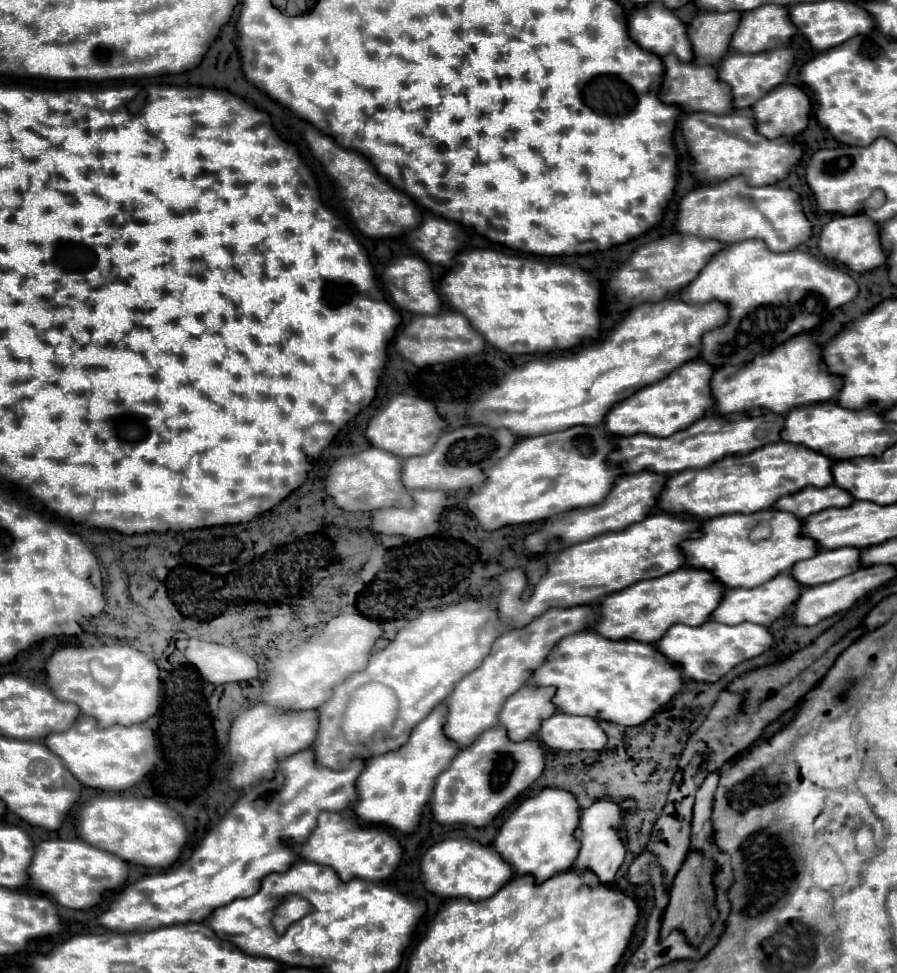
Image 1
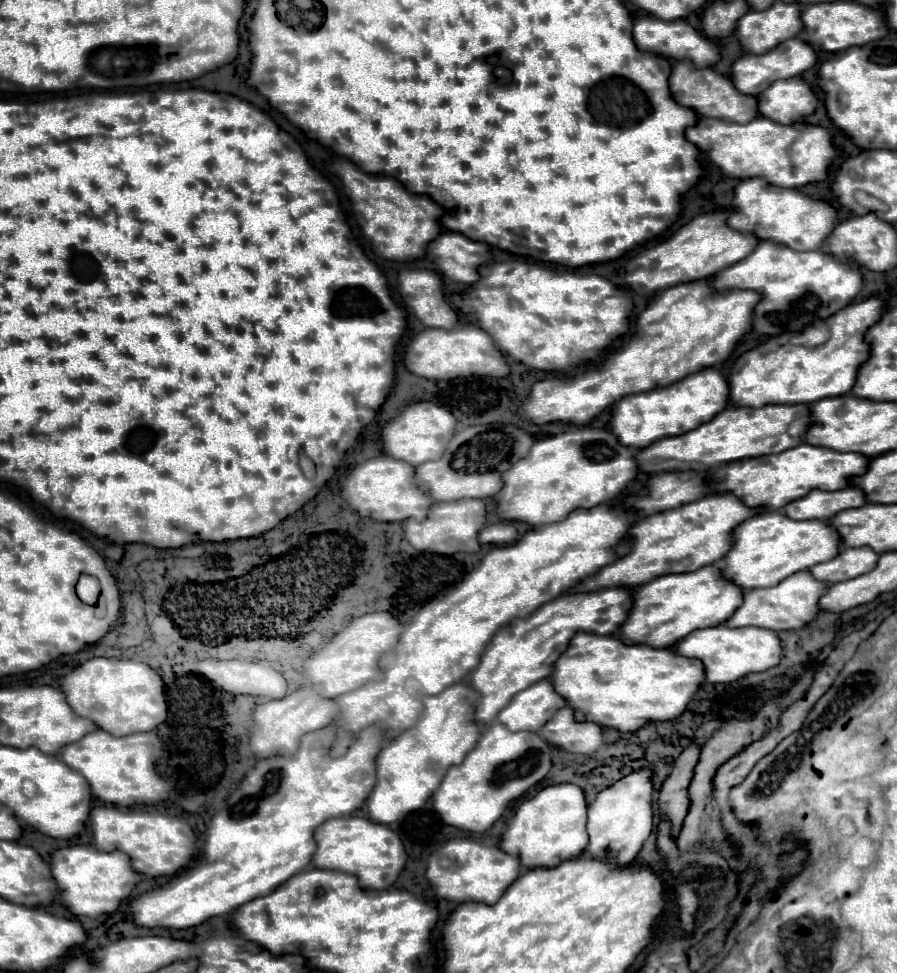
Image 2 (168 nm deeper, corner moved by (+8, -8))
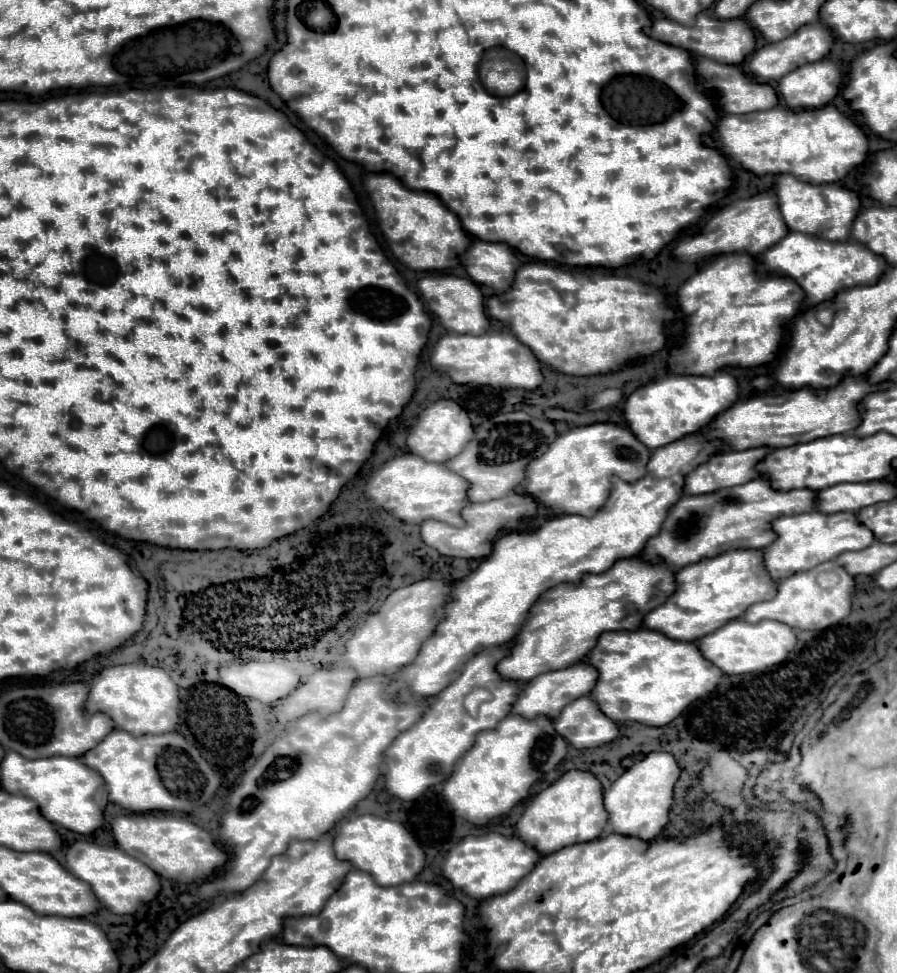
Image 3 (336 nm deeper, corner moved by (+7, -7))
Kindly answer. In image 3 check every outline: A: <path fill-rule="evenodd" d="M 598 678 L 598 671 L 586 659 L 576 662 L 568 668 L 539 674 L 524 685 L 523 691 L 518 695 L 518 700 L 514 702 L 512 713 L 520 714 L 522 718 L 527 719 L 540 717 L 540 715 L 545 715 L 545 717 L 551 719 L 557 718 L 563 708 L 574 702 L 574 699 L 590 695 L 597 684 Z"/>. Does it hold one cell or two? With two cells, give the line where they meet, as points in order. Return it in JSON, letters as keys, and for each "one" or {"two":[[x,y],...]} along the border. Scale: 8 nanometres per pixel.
{"A":"one"}

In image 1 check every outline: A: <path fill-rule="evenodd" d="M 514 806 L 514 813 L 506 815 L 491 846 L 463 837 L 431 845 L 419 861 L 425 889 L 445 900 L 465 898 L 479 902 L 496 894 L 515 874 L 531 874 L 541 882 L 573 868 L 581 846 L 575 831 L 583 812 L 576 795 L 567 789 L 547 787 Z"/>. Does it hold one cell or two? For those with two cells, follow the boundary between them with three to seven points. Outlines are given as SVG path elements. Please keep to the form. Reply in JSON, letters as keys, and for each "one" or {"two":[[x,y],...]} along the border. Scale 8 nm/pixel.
{"A":{"two":[[492,844],[513,865],[515,873]]}}

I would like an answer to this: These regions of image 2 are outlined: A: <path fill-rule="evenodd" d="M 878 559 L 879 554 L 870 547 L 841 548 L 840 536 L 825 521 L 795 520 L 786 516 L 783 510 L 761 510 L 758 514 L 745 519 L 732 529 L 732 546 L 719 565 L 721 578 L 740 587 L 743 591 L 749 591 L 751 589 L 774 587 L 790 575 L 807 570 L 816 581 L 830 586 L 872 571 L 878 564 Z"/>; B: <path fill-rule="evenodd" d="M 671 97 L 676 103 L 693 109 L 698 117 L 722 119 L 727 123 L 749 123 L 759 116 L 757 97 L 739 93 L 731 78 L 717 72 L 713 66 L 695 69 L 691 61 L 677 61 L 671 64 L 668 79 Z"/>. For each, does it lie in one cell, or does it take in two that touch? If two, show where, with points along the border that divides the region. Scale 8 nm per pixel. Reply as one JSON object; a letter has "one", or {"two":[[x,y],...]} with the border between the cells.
{"A":{"two":[[841,548],[828,560],[817,562],[806,569]]},"B":"one"}

